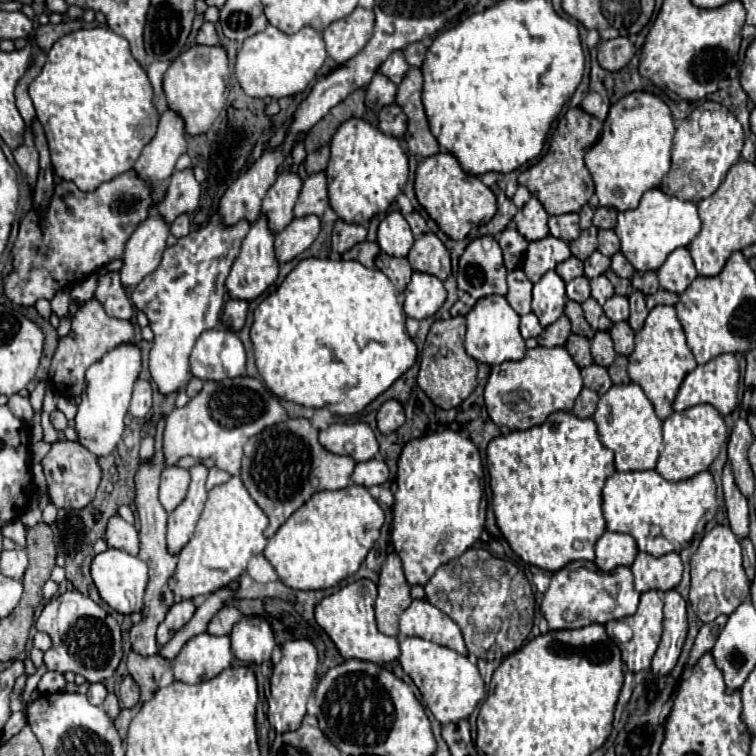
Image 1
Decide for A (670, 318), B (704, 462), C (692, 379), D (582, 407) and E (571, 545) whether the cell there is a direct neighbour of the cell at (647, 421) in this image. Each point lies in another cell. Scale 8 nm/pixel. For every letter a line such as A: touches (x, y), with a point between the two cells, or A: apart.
A: touches (648, 399)
B: touches (662, 443)
C: apart
D: touches (595, 407)
E: touches (603, 444)

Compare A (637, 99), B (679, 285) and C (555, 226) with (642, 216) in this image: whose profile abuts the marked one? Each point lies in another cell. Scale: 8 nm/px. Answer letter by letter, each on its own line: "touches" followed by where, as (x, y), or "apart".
A: touches (639, 199)
B: touches (669, 254)
C: apart

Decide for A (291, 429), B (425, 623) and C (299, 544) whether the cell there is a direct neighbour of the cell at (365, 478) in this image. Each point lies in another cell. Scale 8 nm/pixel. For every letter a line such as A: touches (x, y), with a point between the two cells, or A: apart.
A: touches (352, 472)
B: apart
C: touches (360, 484)

